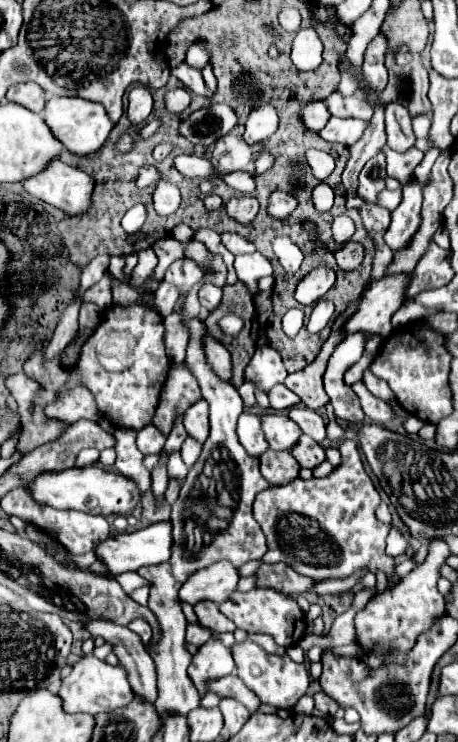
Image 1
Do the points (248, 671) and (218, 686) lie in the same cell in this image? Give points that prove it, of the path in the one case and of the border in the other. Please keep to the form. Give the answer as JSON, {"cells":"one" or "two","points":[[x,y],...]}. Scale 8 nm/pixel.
{"cells":"two","points":[[236,672],[241,681],[256,693],[262,704]]}

